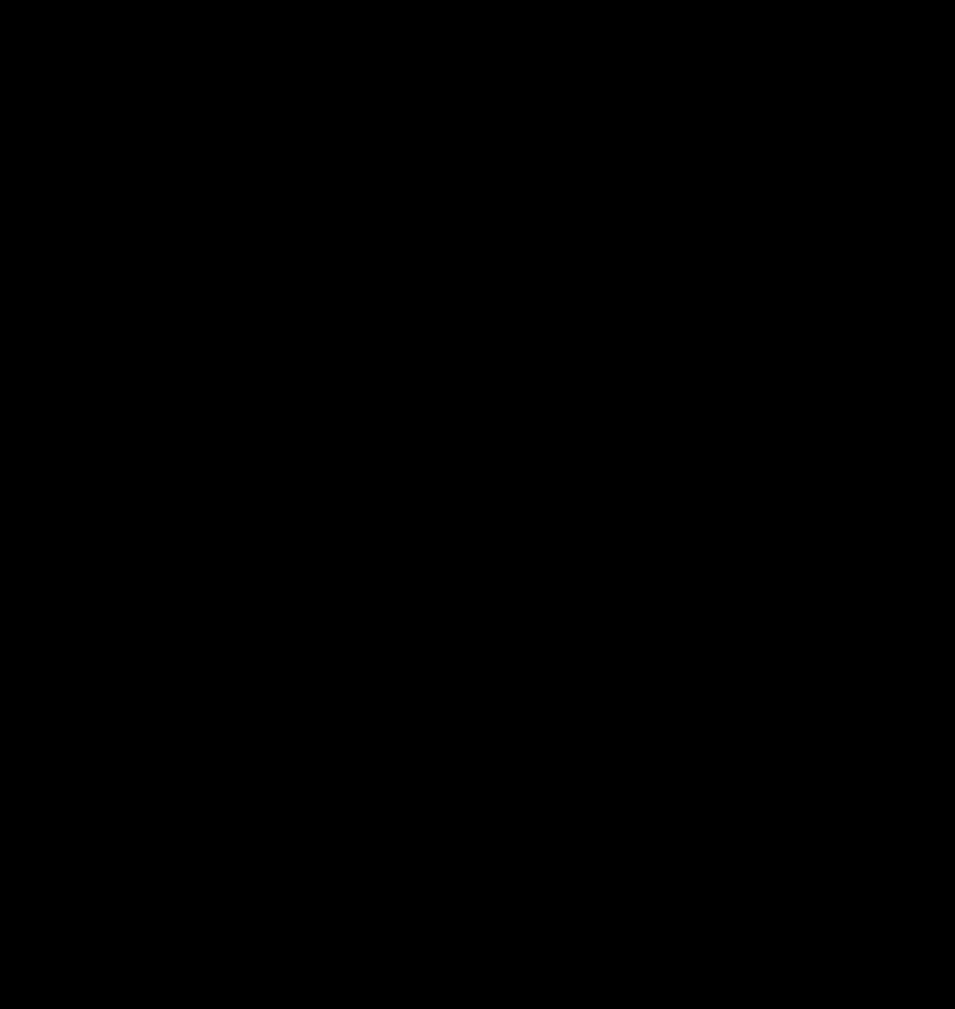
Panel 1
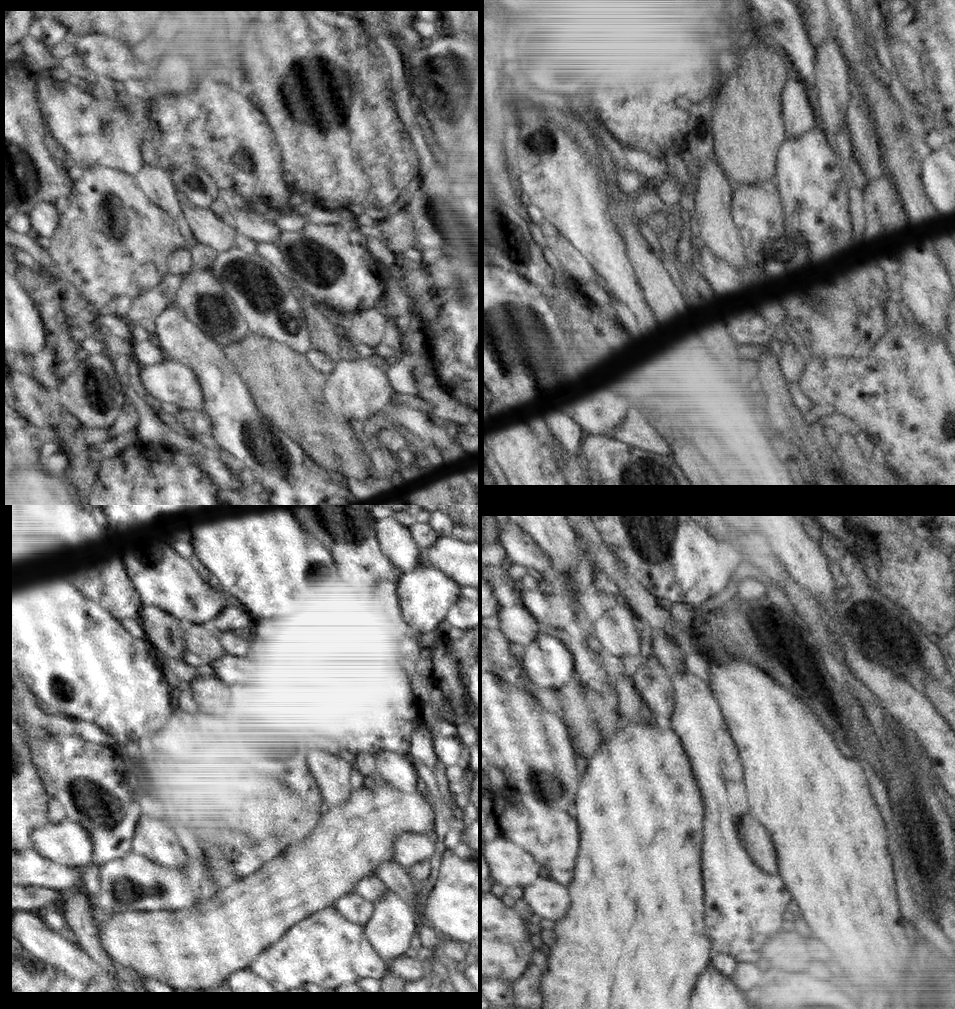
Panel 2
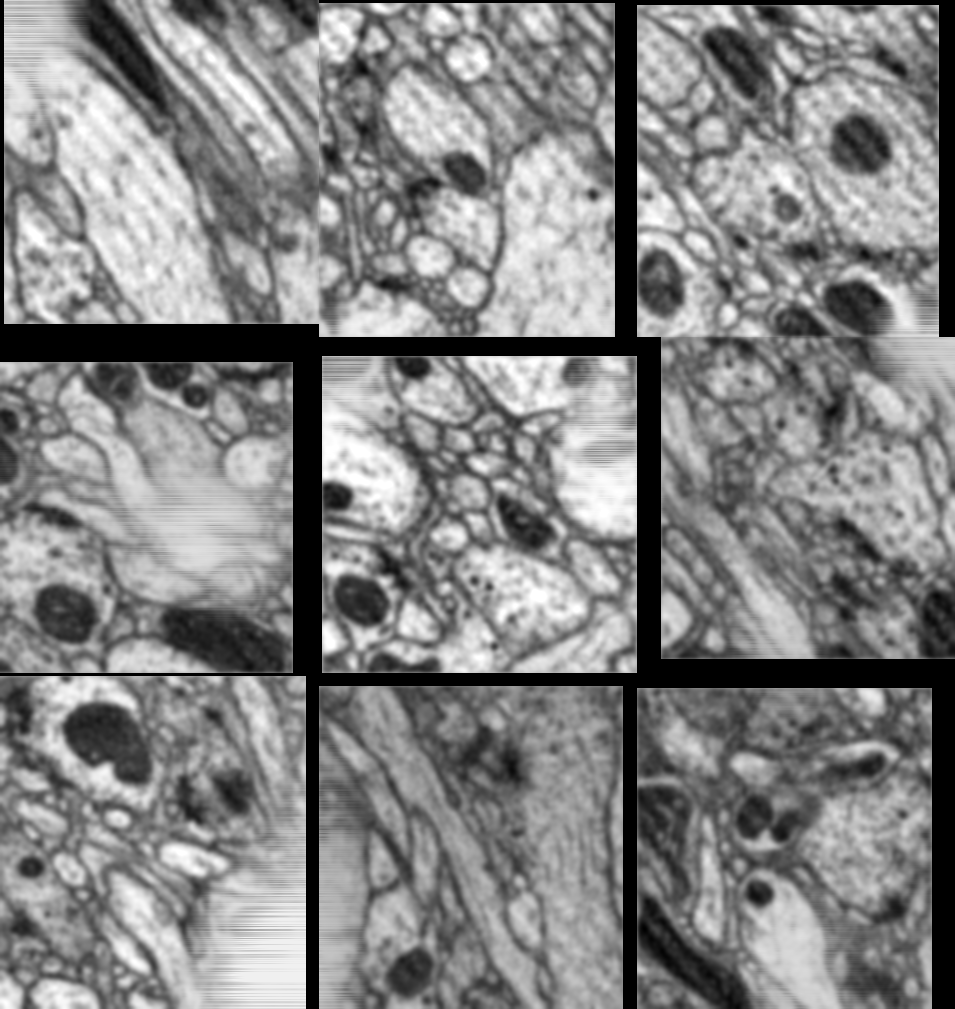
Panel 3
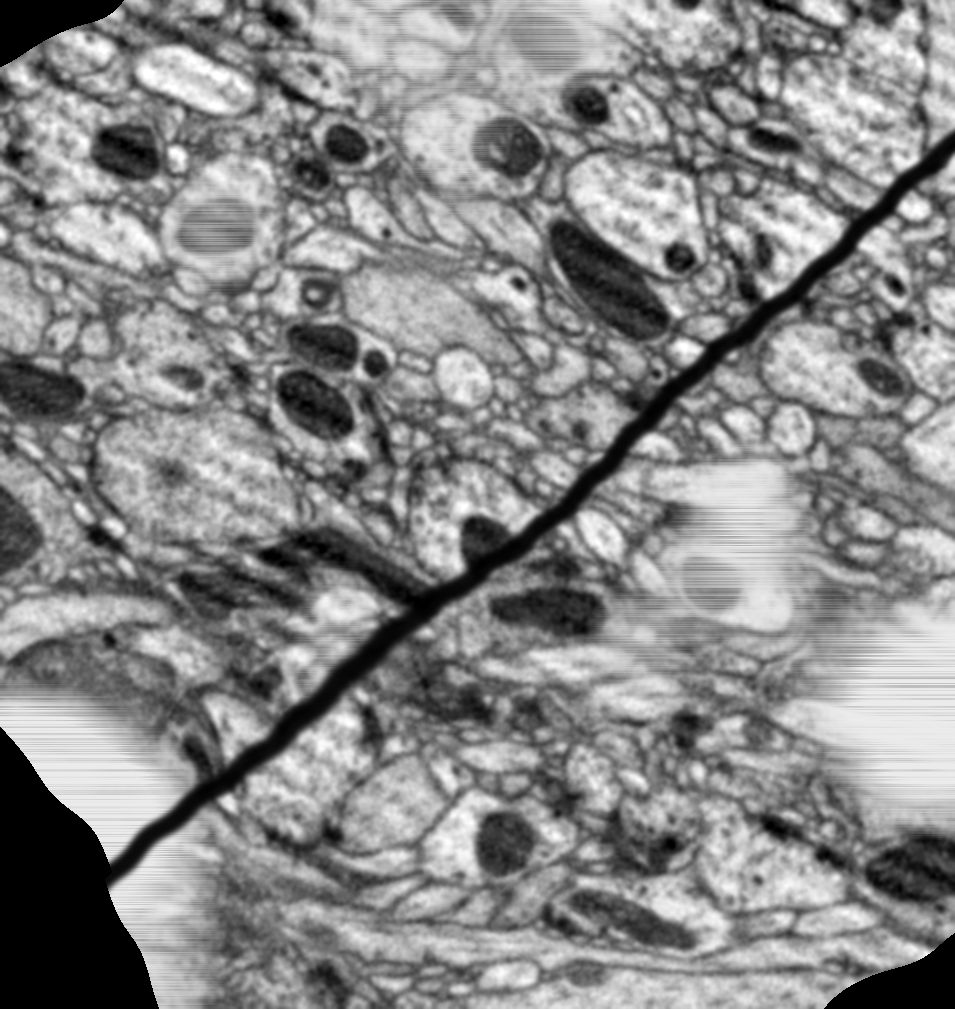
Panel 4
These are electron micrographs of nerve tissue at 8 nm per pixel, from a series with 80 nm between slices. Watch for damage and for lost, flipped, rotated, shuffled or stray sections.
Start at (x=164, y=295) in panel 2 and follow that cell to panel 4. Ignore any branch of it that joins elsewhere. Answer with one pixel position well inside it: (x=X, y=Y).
(x=300, y=220)

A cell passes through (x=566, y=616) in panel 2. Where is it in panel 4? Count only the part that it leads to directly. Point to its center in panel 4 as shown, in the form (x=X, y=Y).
(x=721, y=440)

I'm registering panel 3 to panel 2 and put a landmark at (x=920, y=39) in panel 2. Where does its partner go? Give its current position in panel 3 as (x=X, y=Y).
(x=507, y=786)

